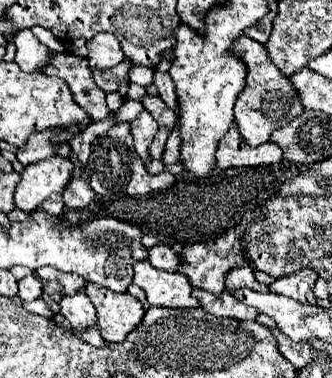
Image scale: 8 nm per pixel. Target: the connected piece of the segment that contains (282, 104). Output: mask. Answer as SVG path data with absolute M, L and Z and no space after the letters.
M241 35L233 45L233 53L237 53L241 57L241 61L245 61L245 67L247 67L245 89L239 93L237 105L235 105L237 129L241 133L241 139L247 145L257 147L261 143L267 143L275 129L289 125L289 121L293 117L297 117L303 111L303 107L299 103L297 91L289 83L289 79L267 57L265 45Z

